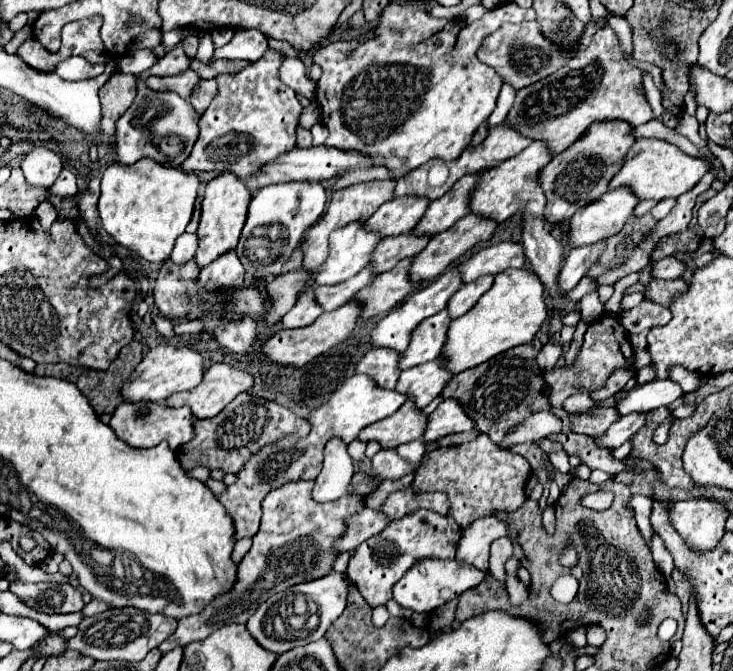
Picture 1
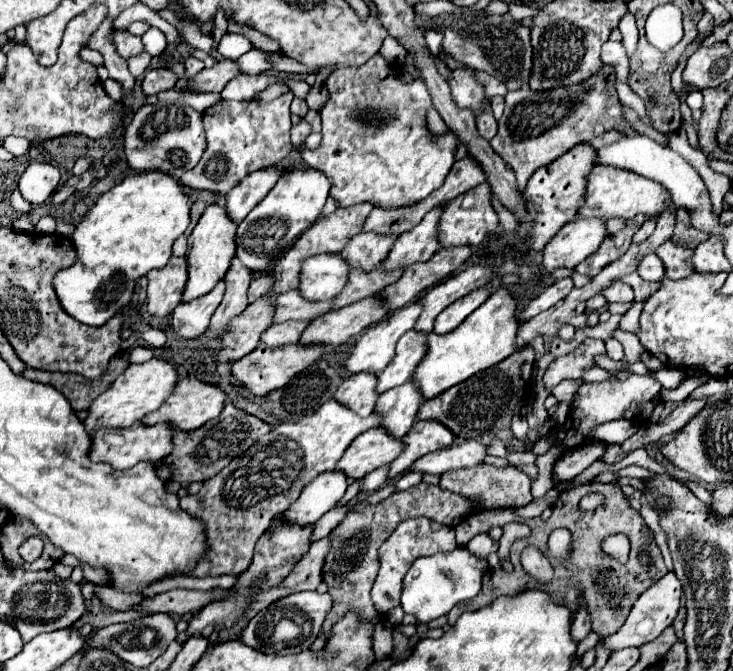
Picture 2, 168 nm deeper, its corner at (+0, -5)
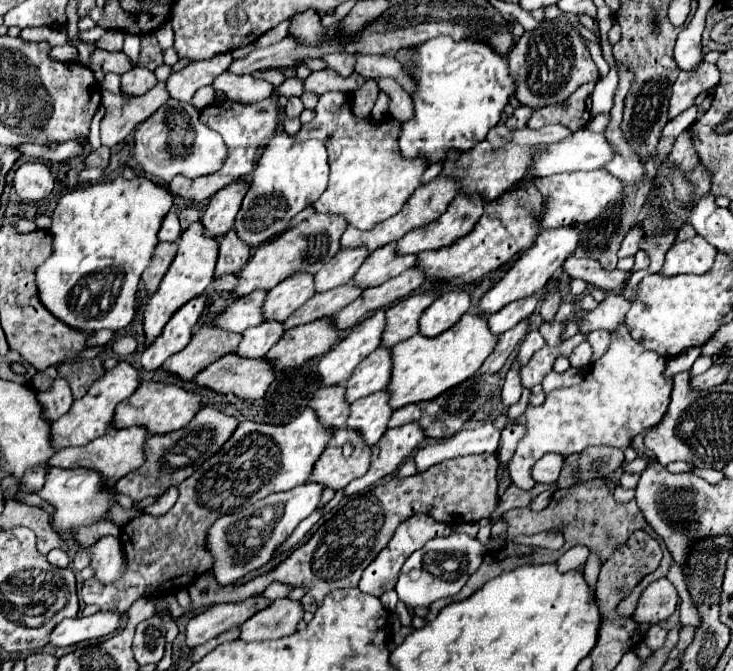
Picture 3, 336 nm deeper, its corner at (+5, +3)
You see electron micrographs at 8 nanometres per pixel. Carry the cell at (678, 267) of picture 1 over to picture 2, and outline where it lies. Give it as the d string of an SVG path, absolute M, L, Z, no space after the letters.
M650 254L650 256L644 256L644 260L640 260L638 274L644 280L658 282L664 276L664 266L660 264L660 258L656 254Z

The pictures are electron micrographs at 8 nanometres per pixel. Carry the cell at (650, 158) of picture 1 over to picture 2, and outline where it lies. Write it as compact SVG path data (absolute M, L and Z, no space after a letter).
M596 166L592 168L588 176L588 186L584 192L584 204L580 206L578 216L580 218L600 218L600 220L610 220L610 218L622 218L630 220L636 214L654 214L664 208L664 200L670 196L670 192L644 176L638 176L634 172L626 172L620 168L610 168L610 166Z

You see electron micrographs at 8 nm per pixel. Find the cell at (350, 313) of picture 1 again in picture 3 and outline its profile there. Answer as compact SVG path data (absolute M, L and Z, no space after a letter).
M227 354L195 376L195 382L219 394L233 392L239 398L257 400L275 380L277 370L267 358L245 358Z

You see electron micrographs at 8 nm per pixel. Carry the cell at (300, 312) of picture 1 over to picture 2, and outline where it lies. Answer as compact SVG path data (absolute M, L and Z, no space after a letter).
M282 322L282 324L274 324L274 326L270 326L268 330L262 332L262 342L266 346L270 346L270 348L280 348L280 346L296 344L306 326L308 326L308 322Z

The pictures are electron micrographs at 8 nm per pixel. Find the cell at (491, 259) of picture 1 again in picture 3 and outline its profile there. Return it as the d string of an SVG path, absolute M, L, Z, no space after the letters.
M425 290L419 294L413 294L395 306L387 308L387 328L383 334L383 346L393 346L401 340L407 340L409 336L415 336L419 332L419 316L421 312L439 296L439 290Z

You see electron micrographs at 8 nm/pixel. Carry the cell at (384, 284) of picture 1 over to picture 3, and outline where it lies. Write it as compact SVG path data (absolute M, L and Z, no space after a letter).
M333 318L313 320L287 330L283 338L271 348L267 358L277 370L295 368L315 356L329 352L337 340L339 328L333 324Z

